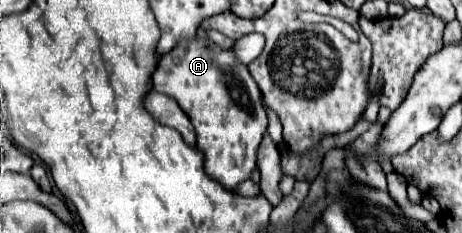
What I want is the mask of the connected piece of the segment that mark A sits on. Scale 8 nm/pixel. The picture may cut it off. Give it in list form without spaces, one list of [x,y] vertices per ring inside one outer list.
[[[193,37],[193,39],[179,39],[179,43],[159,59],[159,67],[153,75],[153,89],[173,97],[179,107],[191,119],[197,131],[197,149],[203,153],[205,173],[221,183],[225,189],[233,191],[241,181],[249,179],[255,165],[257,165],[257,147],[267,131],[267,113],[261,103],[261,89],[253,81],[247,71],[247,65],[239,63],[233,49],[223,49],[213,45],[209,39]]]

